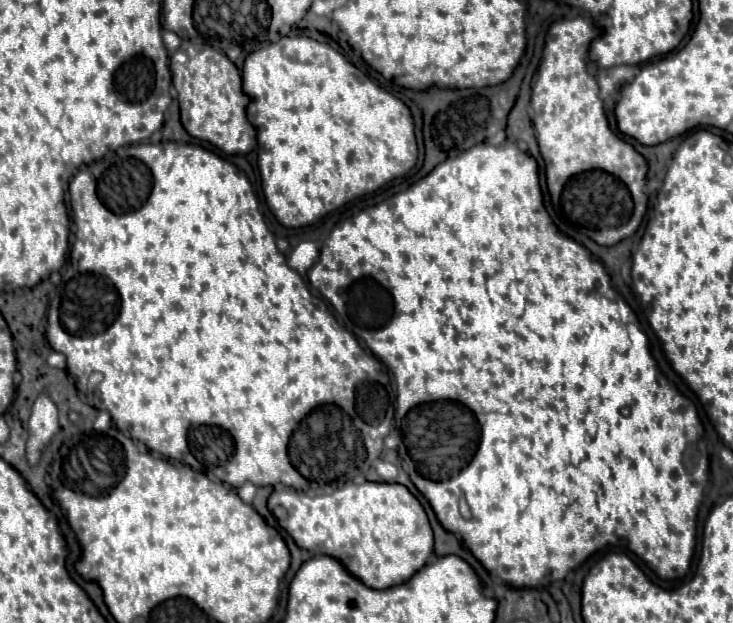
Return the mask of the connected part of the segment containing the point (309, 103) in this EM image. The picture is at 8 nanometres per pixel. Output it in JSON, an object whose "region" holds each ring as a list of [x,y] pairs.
{"region":[[[284,36],[278,42],[252,52],[244,60],[244,66],[242,66],[242,90],[248,96],[248,108],[246,108],[248,120],[256,128],[258,168],[260,168],[260,176],[262,176],[262,190],[264,190],[268,208],[272,210],[272,214],[276,216],[276,220],[280,224],[284,224],[286,228],[302,228],[302,226],[314,224],[320,218],[324,218],[326,214],[330,214],[330,212],[338,210],[340,206],[352,202],[354,198],[360,198],[360,196],[370,194],[370,192],[376,192],[386,182],[404,176],[416,164],[418,146],[416,146],[414,122],[412,122],[408,106],[402,100],[398,100],[392,94],[388,94],[386,90],[382,90],[380,86],[376,86],[364,72],[360,72],[358,68],[354,68],[350,62],[346,62],[344,56],[338,54],[336,50],[332,50],[328,44],[320,44],[320,42],[316,42],[316,40],[308,38],[308,36],[294,36],[294,38]]]}

